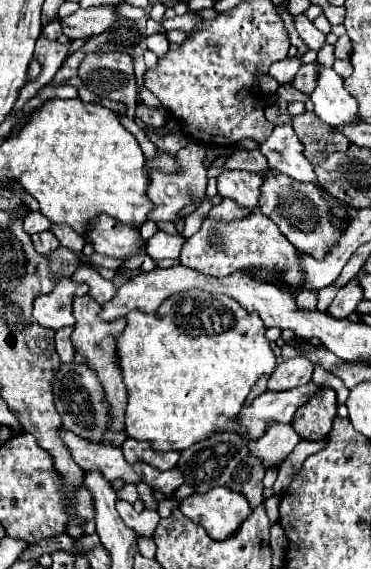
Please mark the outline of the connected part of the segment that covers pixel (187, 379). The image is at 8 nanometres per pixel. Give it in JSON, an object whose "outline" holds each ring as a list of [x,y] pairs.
{"outline":[[[175,294],[153,314],[138,310],[129,312],[127,328],[117,340],[117,354],[129,394],[125,410],[127,436],[147,440],[155,450],[177,452],[215,432],[237,430],[239,410],[243,408],[251,388],[261,376],[269,376],[277,366],[277,358],[265,336],[265,324],[233,298],[221,294],[211,294],[211,310],[199,310],[197,296],[183,298],[181,294]]]}

